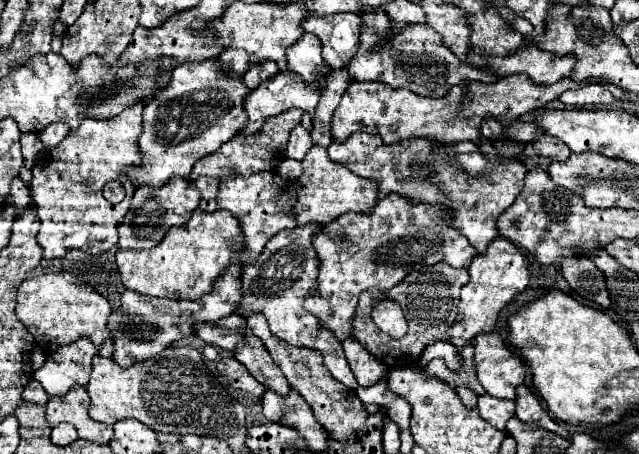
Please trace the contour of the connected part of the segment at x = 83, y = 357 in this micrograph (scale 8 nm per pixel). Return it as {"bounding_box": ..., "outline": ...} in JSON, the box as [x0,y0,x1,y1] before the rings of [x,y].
{"bounding_box":[33,338,97,396],"outline":[[[79,338],[73,346],[61,346],[55,350],[45,366],[33,374],[49,396],[63,396],[75,386],[87,386],[91,374],[91,358],[97,354],[95,346],[87,338]]]}

